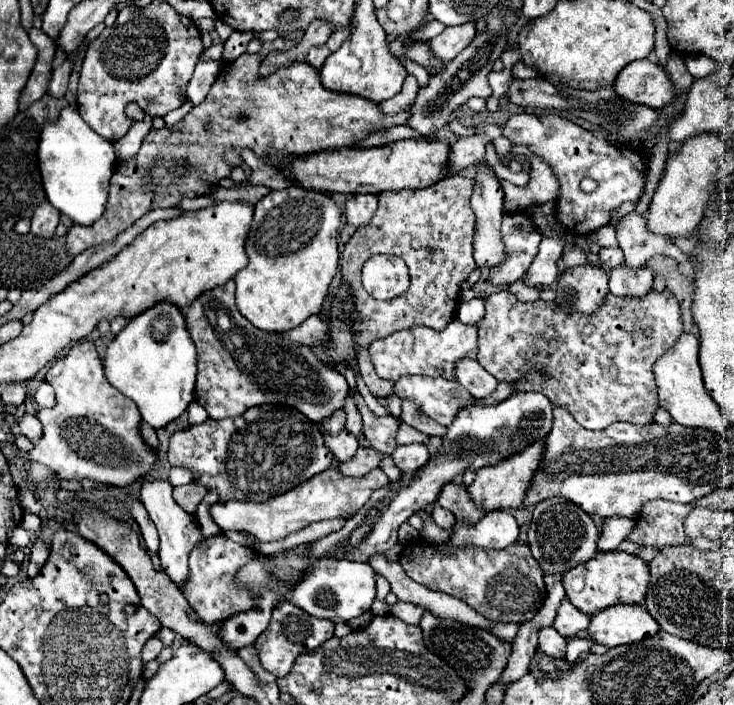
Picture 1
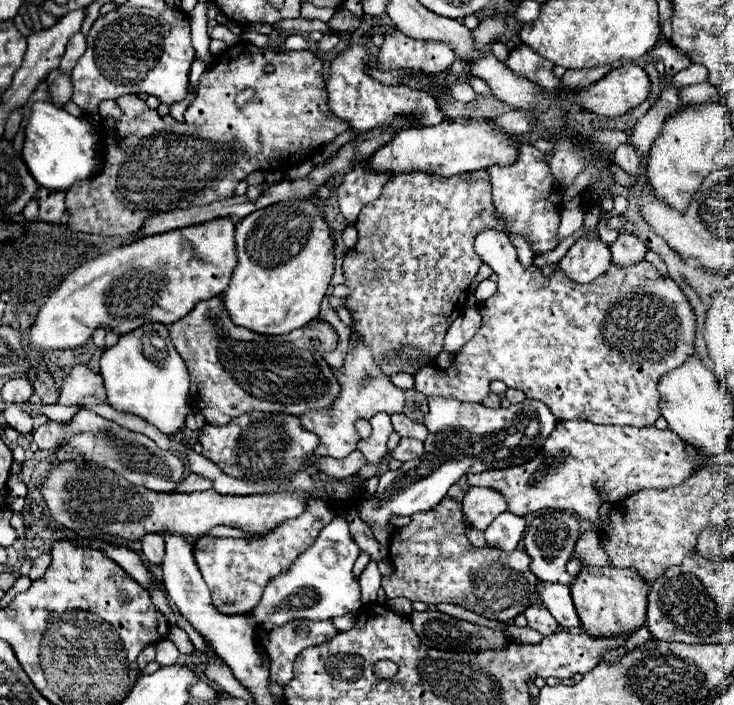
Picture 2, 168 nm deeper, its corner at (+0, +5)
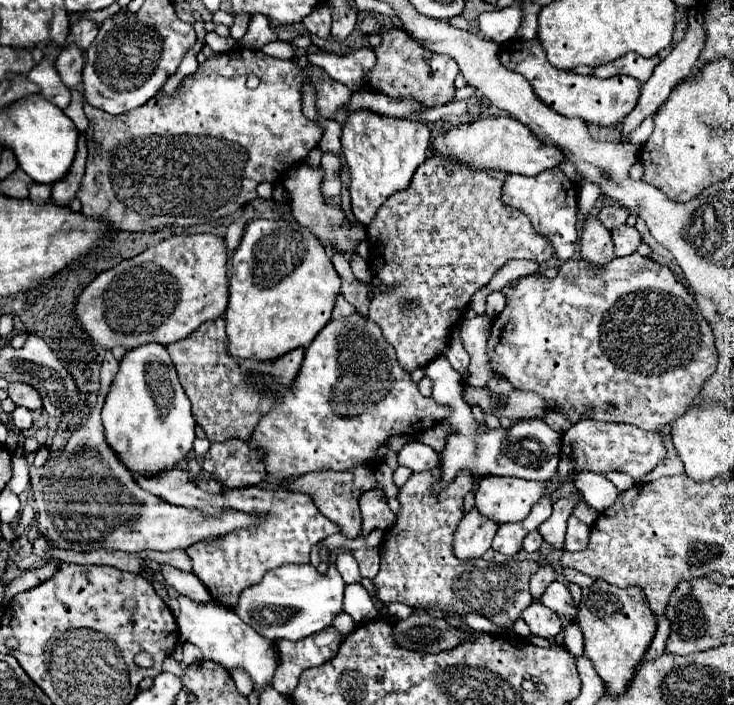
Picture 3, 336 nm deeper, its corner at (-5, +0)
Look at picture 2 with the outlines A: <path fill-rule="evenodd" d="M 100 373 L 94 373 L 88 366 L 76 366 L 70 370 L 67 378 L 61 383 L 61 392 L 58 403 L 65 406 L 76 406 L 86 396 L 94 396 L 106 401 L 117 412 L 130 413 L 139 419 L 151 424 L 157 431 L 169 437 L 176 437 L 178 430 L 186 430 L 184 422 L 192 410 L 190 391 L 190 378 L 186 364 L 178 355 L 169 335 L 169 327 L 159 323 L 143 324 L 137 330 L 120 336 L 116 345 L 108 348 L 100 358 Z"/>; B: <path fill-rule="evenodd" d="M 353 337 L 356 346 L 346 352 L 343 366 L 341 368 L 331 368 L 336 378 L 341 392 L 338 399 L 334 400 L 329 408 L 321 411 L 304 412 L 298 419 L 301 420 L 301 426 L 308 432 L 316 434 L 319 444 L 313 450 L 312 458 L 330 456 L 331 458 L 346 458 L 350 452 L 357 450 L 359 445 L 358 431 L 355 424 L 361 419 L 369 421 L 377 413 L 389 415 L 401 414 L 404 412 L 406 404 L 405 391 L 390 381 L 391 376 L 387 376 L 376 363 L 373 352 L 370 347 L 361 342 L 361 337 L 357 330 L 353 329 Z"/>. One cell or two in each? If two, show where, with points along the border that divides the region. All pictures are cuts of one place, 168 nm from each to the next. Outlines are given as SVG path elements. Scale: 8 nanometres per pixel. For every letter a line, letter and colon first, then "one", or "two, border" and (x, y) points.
A: two, border (99, 373), (105, 390), (105, 400)
B: one

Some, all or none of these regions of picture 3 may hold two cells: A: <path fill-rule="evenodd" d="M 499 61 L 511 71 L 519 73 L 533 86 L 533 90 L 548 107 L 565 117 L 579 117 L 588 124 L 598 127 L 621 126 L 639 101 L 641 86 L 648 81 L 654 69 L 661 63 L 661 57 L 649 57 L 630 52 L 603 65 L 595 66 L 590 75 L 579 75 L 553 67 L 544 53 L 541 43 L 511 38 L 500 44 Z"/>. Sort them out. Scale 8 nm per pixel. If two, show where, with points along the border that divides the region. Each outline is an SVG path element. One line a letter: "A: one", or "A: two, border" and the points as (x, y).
A: two, border (589, 75), (610, 77), (614, 74), (627, 74), (641, 84)

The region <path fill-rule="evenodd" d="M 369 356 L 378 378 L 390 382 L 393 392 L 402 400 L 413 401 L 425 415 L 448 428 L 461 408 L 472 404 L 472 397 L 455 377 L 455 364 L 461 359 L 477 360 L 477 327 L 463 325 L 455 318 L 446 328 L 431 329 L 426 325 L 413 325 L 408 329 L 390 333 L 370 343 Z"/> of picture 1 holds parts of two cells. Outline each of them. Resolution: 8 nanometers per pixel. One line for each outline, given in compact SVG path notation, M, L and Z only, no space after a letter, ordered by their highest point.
M455 318L451 319L446 328L441 330L431 329L426 325L413 325L370 343L369 356L378 378L390 382L390 385L406 375L457 380L455 364L458 364L461 359L477 360L477 327L463 325Z
M406 375L391 385L402 400L413 401L425 415L448 428L461 408L472 404L472 397L457 380L422 375Z

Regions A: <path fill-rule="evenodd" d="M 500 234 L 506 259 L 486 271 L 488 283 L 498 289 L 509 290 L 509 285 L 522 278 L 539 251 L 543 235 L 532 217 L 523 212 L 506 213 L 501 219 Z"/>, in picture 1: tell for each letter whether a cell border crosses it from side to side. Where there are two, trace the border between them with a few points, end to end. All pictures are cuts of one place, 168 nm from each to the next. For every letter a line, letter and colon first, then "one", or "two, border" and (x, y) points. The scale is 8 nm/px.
A: one

